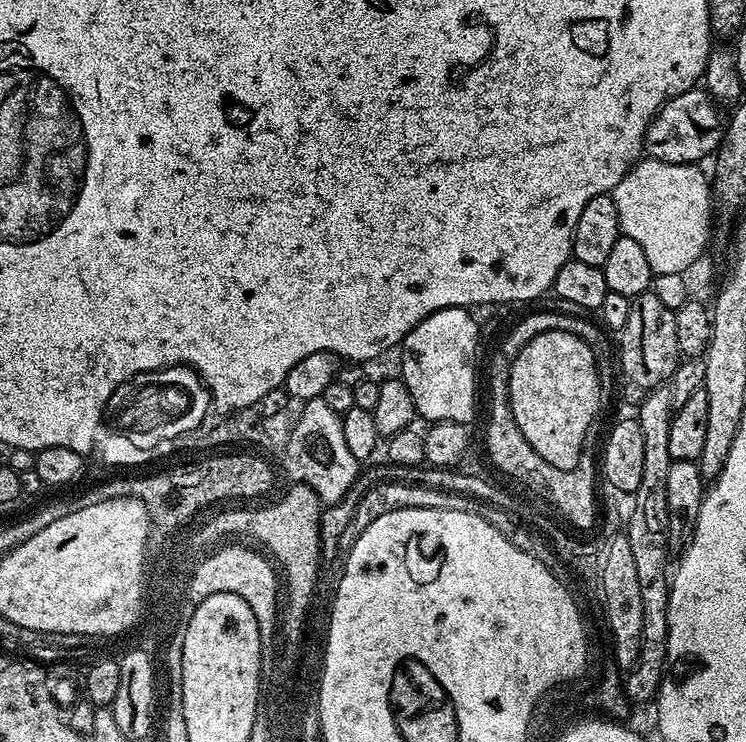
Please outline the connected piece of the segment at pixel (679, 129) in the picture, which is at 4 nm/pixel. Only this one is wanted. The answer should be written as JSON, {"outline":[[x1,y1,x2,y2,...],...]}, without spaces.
{"outline":[[693,86,671,97,657,112,644,135,644,152,651,159,675,164,700,164,720,147,725,121,720,121,717,101,703,87]]}

